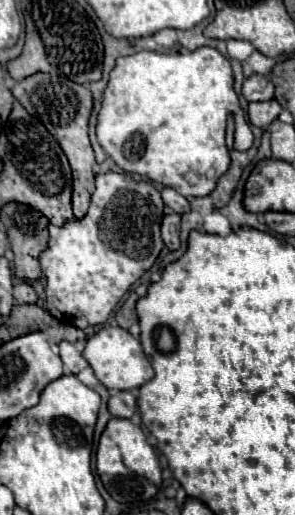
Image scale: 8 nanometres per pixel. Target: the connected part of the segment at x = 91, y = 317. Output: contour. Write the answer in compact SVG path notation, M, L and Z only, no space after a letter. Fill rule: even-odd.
M105 173L105 175L97 175L97 189L93 193L93 199L91 199L91 207L87 211L87 215L83 219L71 219L67 221L63 227L55 227L55 225L49 225L49 247L47 251L41 253L41 267L43 267L43 273L47 277L47 287L45 287L45 293L47 293L47 311L57 317L61 323L67 323L67 325L75 325L79 327L79 321L81 323L87 323L87 325L101 325L109 319L113 307L121 301L121 297L129 291L129 287L147 271L151 269L151 265L155 263L155 259L159 257L161 249L163 249L163 239L161 239L161 233L159 233L159 225L161 225L161 219L163 219L163 211L165 211L165 205L161 201L161 195L159 191L149 183L149 181L137 181L133 177L127 177L127 173Z

